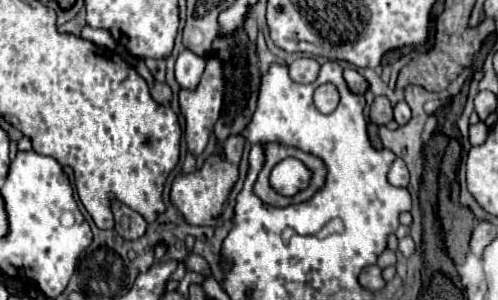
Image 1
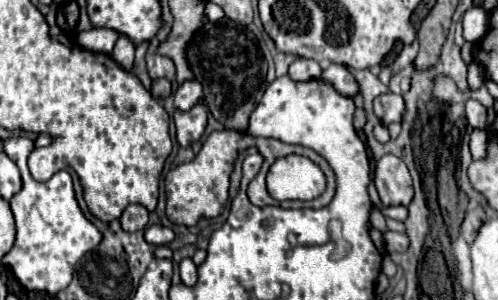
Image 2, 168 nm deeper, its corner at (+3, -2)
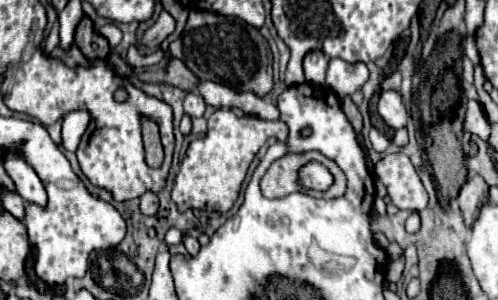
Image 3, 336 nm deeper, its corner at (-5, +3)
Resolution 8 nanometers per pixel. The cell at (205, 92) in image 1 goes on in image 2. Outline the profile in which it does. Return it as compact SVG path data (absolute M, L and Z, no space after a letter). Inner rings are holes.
M198 103L192 111L176 111L176 141L180 147L188 147L190 143L198 141L206 129L206 105Z

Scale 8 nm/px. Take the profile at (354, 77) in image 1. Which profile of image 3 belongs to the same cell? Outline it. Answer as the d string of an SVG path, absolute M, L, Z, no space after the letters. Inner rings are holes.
M332 58L326 72L326 84L338 94L338 98L350 96L360 90L368 80L368 68L364 62L344 62L340 58Z

